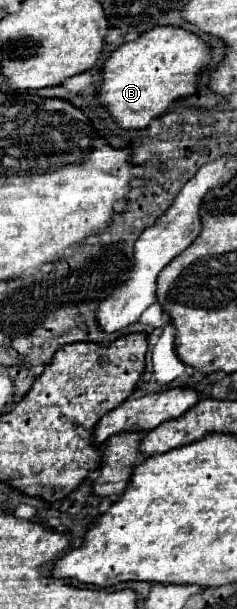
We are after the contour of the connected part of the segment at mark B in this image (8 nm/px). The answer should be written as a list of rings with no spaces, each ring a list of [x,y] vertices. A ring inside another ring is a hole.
[[[156,26],[134,42],[116,48],[104,62],[102,104],[108,106],[120,128],[146,128],[180,98],[198,90],[198,74],[210,62],[212,48],[202,38],[178,26]]]

